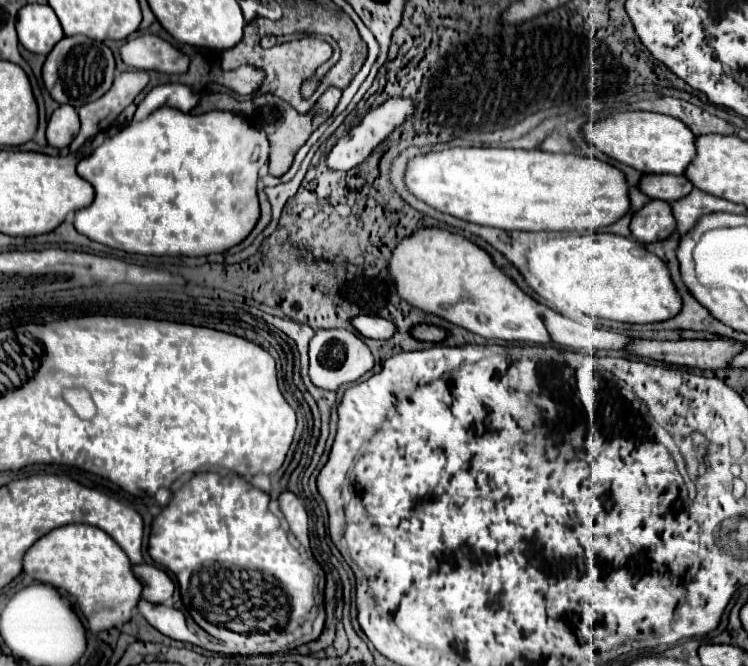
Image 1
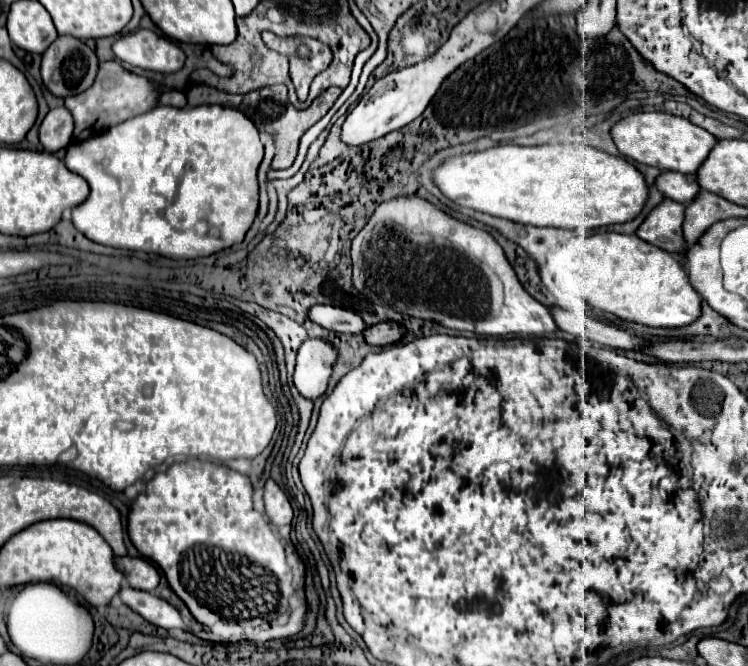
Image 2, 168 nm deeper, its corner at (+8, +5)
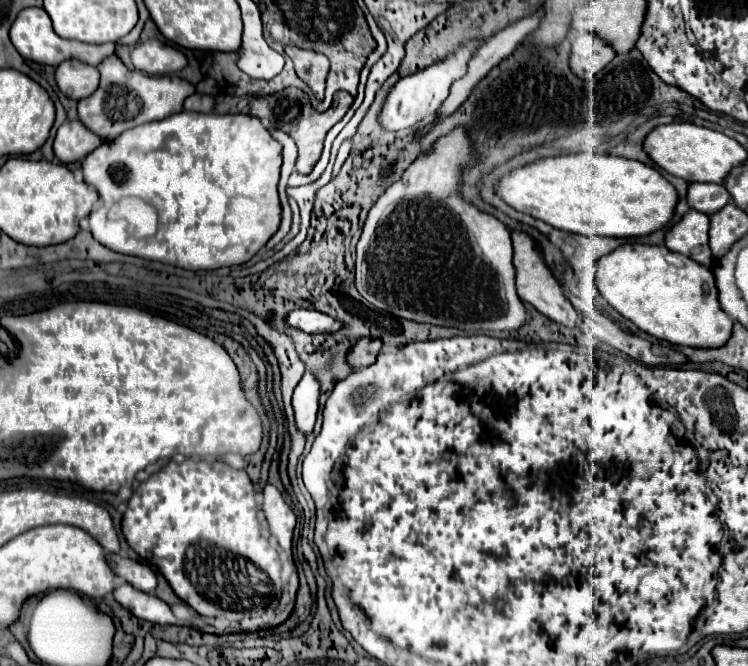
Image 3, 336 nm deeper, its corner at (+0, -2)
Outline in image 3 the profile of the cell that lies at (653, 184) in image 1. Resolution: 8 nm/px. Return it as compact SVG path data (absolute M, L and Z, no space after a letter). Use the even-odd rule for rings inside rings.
M690 184L686 200L690 208L704 212L704 214L712 214L724 208L730 196L722 184Z

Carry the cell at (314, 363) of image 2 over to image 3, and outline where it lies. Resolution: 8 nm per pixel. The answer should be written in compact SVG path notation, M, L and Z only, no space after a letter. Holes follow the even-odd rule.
M306 370L302 380L298 382L294 396L292 396L292 406L296 414L296 424L300 432L310 434L316 422L318 414L318 400L320 400L320 382L312 370Z

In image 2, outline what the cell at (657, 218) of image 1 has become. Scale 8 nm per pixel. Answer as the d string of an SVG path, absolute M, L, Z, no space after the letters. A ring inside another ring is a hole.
M664 199L640 225L638 237L666 249L674 255L686 257L686 243L684 235L680 233L680 225L684 223L684 205L676 203L672 199Z

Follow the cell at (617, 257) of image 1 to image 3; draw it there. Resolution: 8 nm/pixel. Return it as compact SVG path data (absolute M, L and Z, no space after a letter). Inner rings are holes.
M640 242L618 246L596 262L596 286L600 296L616 312L620 312L626 320L634 322L642 332L658 340L692 348L716 348L724 344L724 340L728 340L728 332L732 332L732 320L726 312L720 310L718 304L718 292L712 270L696 264L688 256L670 252L666 246L652 246Z

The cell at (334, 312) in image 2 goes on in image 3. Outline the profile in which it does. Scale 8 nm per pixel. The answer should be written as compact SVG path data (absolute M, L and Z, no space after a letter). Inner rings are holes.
M294 310L288 314L288 326L304 330L304 332L314 332L314 334L324 334L324 332L338 332L344 324L324 312L316 310Z

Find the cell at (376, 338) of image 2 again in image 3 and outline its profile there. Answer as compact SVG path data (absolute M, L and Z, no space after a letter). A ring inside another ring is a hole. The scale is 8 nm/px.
M360 338L352 346L352 352L348 354L348 360L350 360L352 368L362 368L362 366L374 364L380 352L382 352L382 342L380 340L376 340L376 338Z

